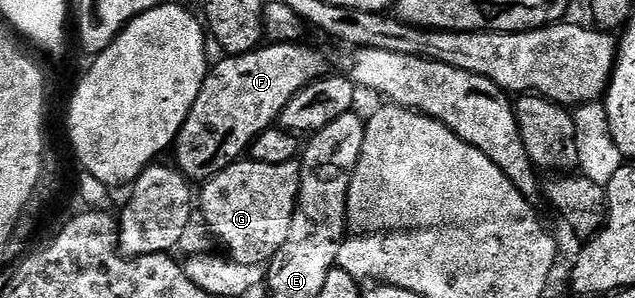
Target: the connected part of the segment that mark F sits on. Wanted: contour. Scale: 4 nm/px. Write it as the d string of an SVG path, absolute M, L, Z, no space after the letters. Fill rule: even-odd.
M302 42L263 44L246 54L223 57L223 62L209 67L200 96L196 96L196 104L188 112L178 137L172 143L172 155L178 161L174 162L186 178L205 180L239 161L245 155L242 153L251 149L254 139L279 121L282 109L292 100L292 96L327 73L325 56L316 47L306 45Z

